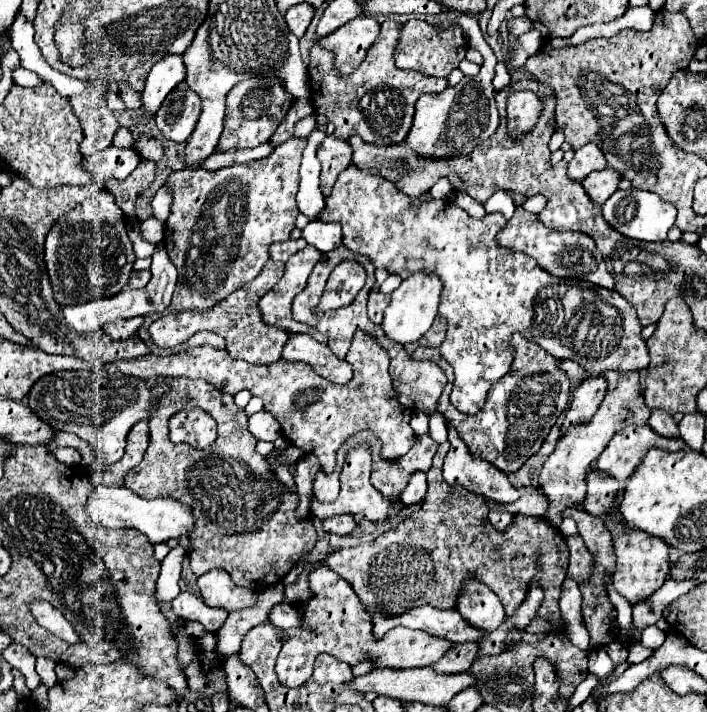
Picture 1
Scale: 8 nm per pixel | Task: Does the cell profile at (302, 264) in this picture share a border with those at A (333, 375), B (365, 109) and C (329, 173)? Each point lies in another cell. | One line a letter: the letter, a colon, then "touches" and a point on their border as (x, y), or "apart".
A: touches (309, 335)
B: apart
C: apart

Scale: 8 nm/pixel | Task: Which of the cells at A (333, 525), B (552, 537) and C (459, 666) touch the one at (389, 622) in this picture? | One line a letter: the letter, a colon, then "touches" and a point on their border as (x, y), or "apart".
A: apart
B: touches (411, 608)
C: touches (466, 641)

